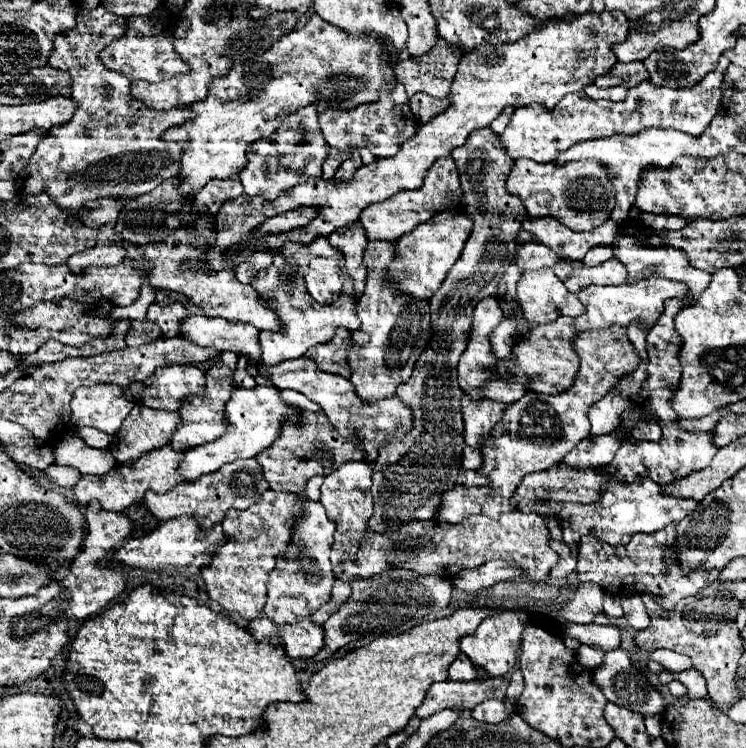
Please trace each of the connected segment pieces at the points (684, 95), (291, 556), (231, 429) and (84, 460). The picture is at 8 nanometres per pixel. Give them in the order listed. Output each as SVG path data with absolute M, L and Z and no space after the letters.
M721 57L717 69L707 73L693 89L667 89L643 81L635 89L629 89L627 99L621 103L593 101L583 91L579 91L563 97L555 109L545 109L541 105L517 107L501 135L501 145L505 145L509 157L513 159L527 157L533 161L553 161L561 151L569 149L577 141L609 137L613 133L633 135L647 127L677 129L697 137L709 127L709 121L721 107L721 73L725 73L727 67L729 59Z
M305 495L299 497L303 501L301 515L293 523L287 551L275 559L277 563L269 577L269 595L263 609L269 615L269 619L273 619L279 625L295 623L299 617L309 617L313 611L317 611L325 601L329 601L329 589L335 579L329 563L335 525L333 521L329 521L321 503L309 501Z
M257 385L255 389L233 389L231 399L225 405L227 431L211 443L185 449L183 451L183 461L179 463L177 471L179 471L179 475L183 475L183 479L187 483L191 483L191 481L199 479L201 475L215 473L225 463L231 463L231 461L237 461L237 459L251 459L261 449L267 449L275 441L283 417L295 419L297 415L299 415L299 409L293 409L293 407L285 405L275 387Z
M77 433L63 435L53 449L55 463L75 467L81 473L109 473L117 463L109 449L93 449Z

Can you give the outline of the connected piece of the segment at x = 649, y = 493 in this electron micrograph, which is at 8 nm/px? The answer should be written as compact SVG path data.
M603 475L607 489L601 493L597 503L561 503L555 519L563 529L563 541L569 547L577 547L583 535L595 535L609 545L625 545L633 533L655 533L663 529L669 521L681 521L689 511L697 507L695 499L677 499L661 495L659 485L649 477L635 477L635 481L619 481L613 475Z

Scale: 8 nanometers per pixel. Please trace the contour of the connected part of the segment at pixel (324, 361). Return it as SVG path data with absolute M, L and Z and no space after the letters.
M337 329L333 339L327 343L317 345L317 369L327 371L327 373L337 373L345 379L349 379L349 365L347 365L347 357L345 357L345 349L349 345L349 337L351 333L347 329Z

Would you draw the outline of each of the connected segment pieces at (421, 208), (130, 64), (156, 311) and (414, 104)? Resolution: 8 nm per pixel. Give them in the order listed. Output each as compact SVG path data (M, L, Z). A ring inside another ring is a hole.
M441 157L433 163L433 167L427 171L423 187L413 189L413 191L399 191L393 197L377 203L377 205L369 205L369 209L365 209L365 213L361 213L357 225L361 229L365 229L367 239L369 241L397 241L397 237L413 231L419 223L425 223L433 217L433 213L443 211L453 207L453 199L455 205L461 201L461 189L459 189L459 181L457 181L457 167L453 163L453 157Z
M129 17L129 33L125 37L113 41L109 47L101 51L101 59L109 69L117 69L125 73L131 81L133 79L143 79L143 81L163 81L165 77L185 73L187 65L179 59L179 55L173 51L171 43L171 31L167 23L151 23L149 17Z
M175 299L155 301L149 305L149 311L147 311L147 319L155 319L155 323L163 331L163 337L177 337L181 317L185 317L185 315L187 315L185 305Z
M417 93L417 95L411 97L411 111L413 111L413 115L417 117L419 123L429 121L429 117L433 113L439 113L441 109L445 109L445 105L447 105L447 99L445 101L443 99L433 99L425 93Z

